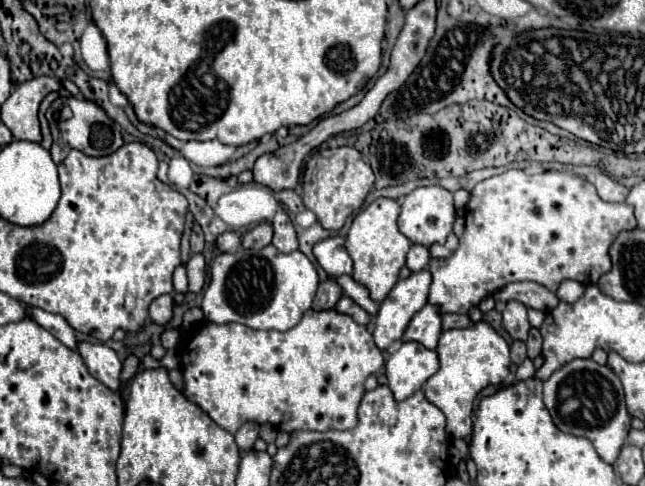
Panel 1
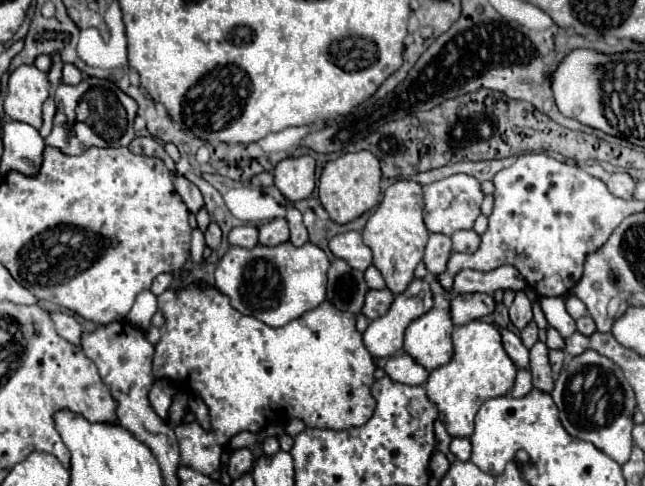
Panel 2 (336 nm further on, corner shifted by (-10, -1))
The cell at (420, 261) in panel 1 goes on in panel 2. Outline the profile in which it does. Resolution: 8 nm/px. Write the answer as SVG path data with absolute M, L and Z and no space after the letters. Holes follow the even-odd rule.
M438 233L430 235L426 251L424 251L424 265L432 277L440 275L446 269L446 261L448 261L450 253L452 253L450 237L438 235Z

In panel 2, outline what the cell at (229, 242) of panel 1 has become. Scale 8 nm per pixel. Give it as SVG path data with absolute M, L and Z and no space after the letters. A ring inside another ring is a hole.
M242 225L242 227L234 227L228 235L230 245L238 245L238 247L254 247L258 243L258 229L254 225Z

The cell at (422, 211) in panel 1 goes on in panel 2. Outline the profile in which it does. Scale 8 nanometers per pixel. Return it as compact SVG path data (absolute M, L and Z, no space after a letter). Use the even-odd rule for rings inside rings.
M450 175L436 183L424 187L424 225L430 233L452 235L458 229L472 229L476 217L480 215L480 203L484 195L480 191L478 179L470 175Z

